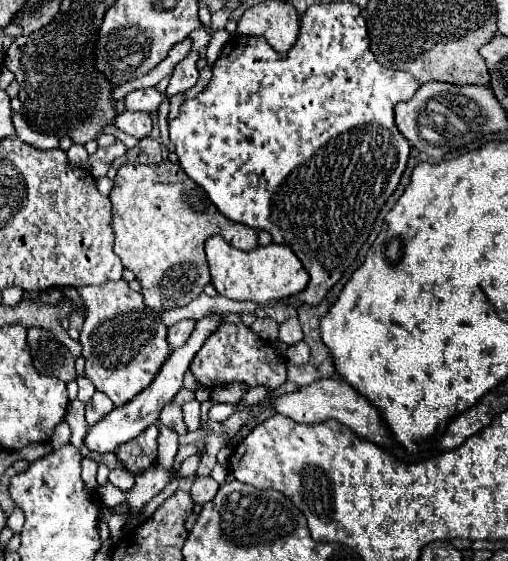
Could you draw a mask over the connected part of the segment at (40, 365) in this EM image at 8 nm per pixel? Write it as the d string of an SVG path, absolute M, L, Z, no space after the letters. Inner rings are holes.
M30 328L28 344L30 344L32 356L34 356L34 366L40 374L56 376L64 382L70 382L76 378L76 368L74 368L76 358L48 330Z

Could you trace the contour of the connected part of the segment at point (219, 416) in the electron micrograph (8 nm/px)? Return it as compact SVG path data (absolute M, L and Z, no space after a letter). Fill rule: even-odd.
M214 404L208 412L208 418L214 420L214 422L222 422L222 420L228 420L228 416L232 416L238 408L238 404Z

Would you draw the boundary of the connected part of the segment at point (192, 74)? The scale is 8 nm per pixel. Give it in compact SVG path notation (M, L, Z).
M196 50L191 51L172 72L172 78L170 78L170 84L166 88L166 98L172 98L176 94L182 94L186 92L188 88L192 88L198 80L198 70L196 70L196 64L199 60L198 52Z

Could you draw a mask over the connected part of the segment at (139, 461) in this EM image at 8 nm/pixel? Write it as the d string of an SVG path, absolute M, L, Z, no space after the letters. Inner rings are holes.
M150 426L134 440L118 446L116 454L122 462L126 462L126 468L132 474L146 470L148 466L152 466L156 462L156 438L158 438L158 428Z

